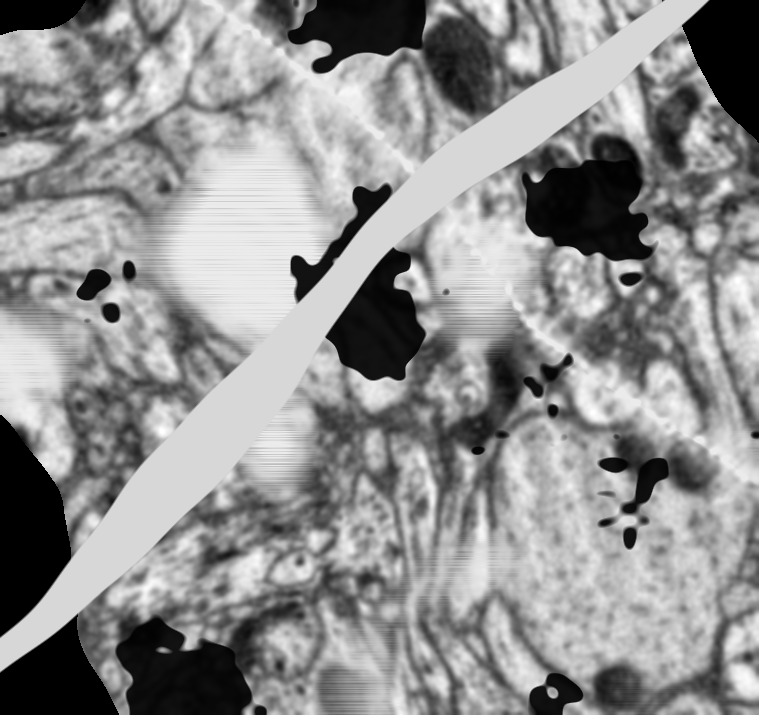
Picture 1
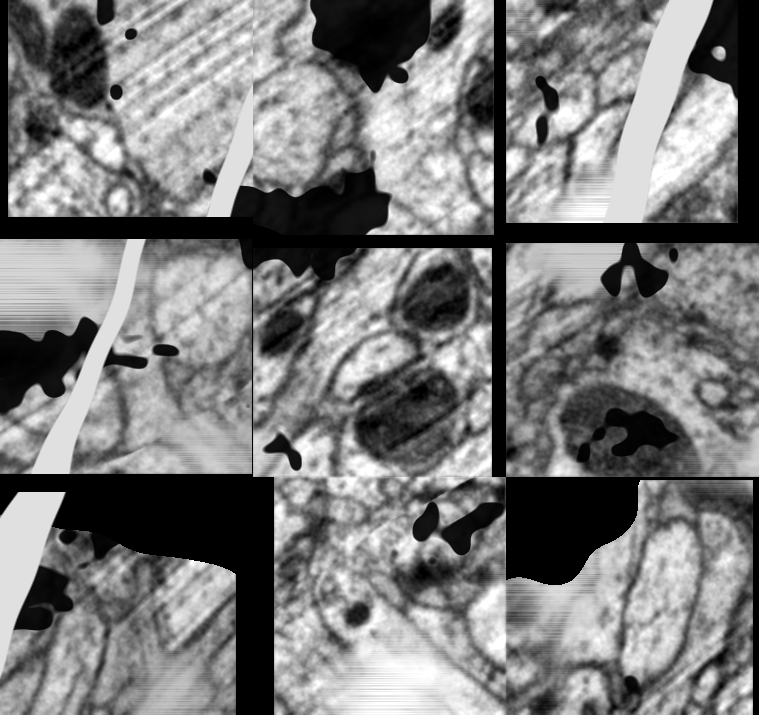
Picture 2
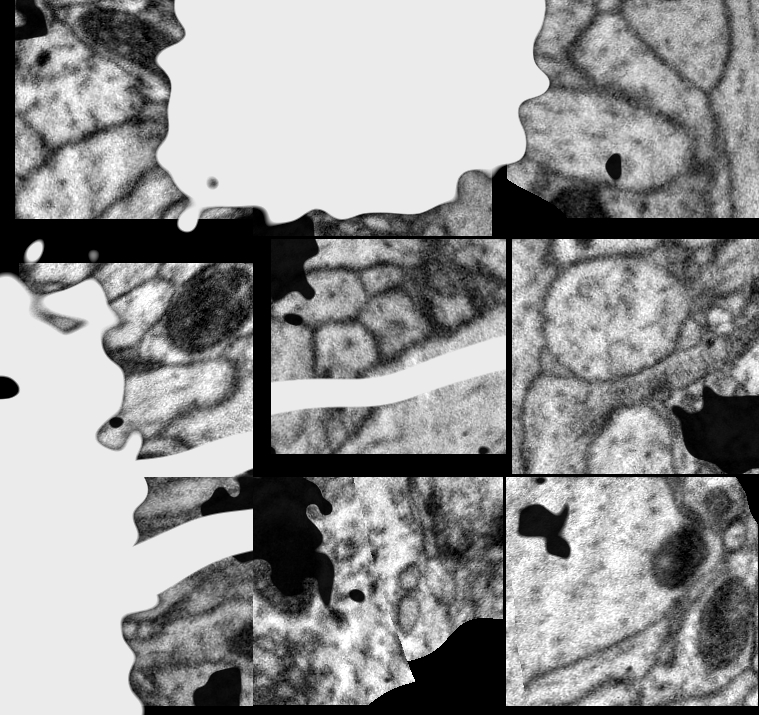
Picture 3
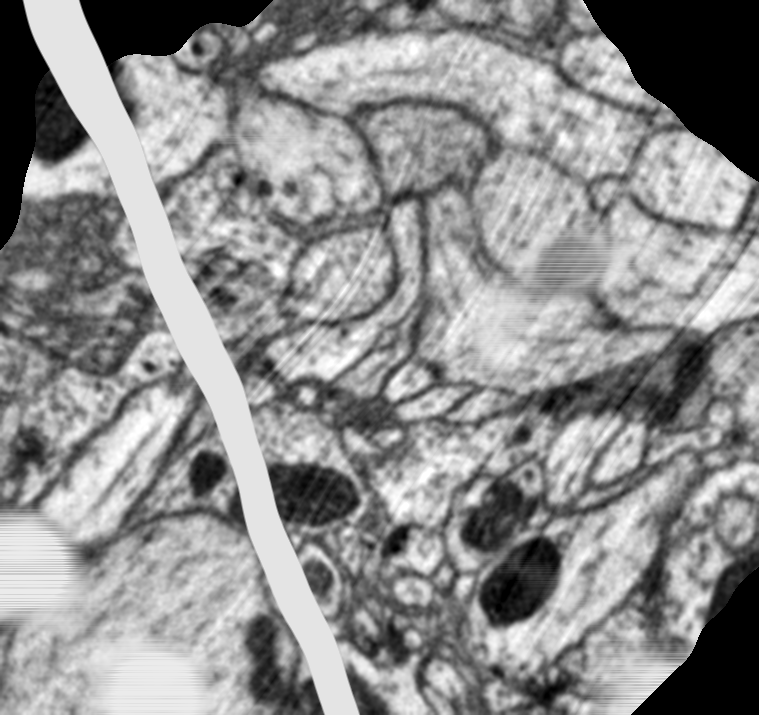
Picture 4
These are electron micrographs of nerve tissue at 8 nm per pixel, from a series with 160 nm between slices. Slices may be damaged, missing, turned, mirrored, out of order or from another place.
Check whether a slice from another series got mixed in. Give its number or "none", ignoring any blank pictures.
none

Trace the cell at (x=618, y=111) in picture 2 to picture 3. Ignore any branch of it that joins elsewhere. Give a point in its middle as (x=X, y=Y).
(x=340, y=350)

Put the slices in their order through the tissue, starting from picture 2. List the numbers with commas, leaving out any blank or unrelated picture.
2, 3, 1, 4

